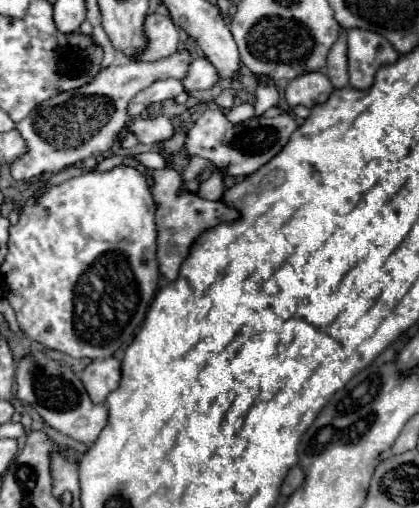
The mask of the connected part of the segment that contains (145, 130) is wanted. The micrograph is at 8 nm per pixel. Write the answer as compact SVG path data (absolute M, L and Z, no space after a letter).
M159 116L159 118L153 118L153 120L135 118L135 120L125 124L125 130L131 132L137 138L139 144L147 144L147 146L161 142L161 140L167 140L175 134L173 124L165 116Z

